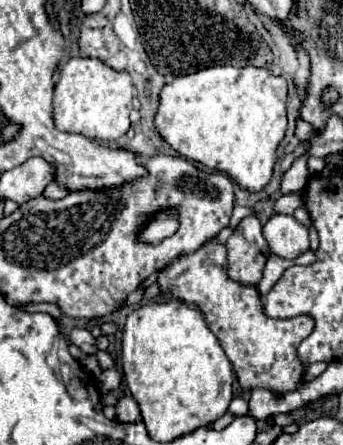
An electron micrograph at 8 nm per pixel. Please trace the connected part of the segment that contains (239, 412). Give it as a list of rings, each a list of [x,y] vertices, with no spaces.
[[[236,396],[232,402],[230,402],[230,412],[234,416],[244,416],[248,414],[248,400],[244,396]]]

